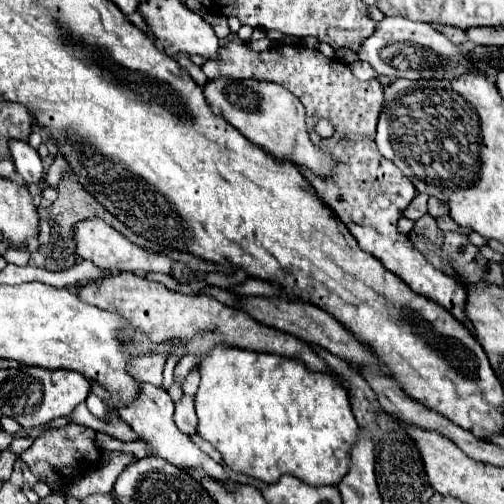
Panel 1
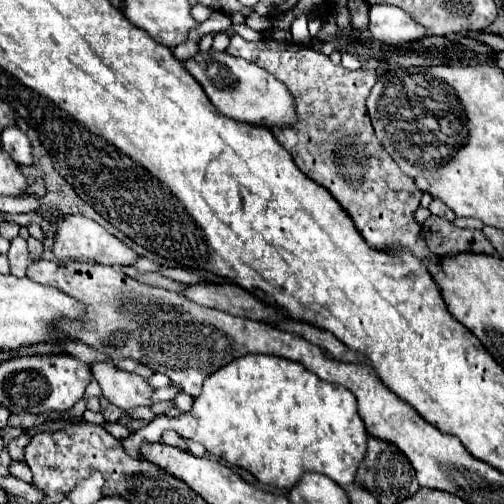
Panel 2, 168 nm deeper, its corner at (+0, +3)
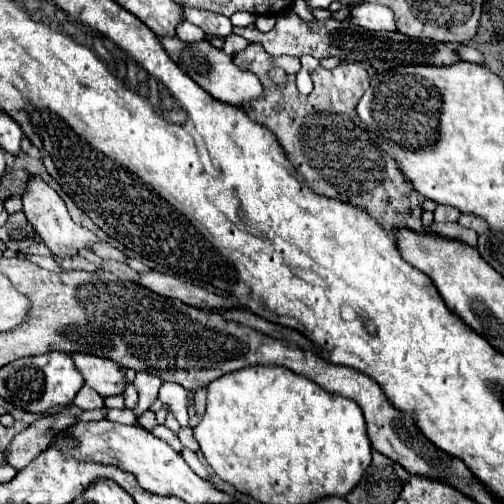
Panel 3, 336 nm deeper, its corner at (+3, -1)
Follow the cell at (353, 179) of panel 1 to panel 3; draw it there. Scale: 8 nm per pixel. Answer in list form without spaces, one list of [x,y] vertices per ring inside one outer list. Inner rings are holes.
[[[250,44],[246,50],[234,56],[234,62],[242,70],[254,72],[264,86],[264,96],[242,104],[242,110],[252,120],[276,134],[288,160],[294,164],[296,172],[306,178],[312,190],[326,198],[366,208],[390,236],[394,236],[396,228],[424,232],[424,196],[412,188],[404,174],[400,174],[396,160],[376,144],[374,136],[356,114],[356,104],[370,86],[370,76],[360,64],[342,62],[332,70],[318,66],[310,74],[314,80],[314,90],[308,96],[302,96],[296,88],[296,74],[300,70],[298,58],[270,56],[260,44]],[[270,68],[284,68],[288,74],[288,84],[276,86],[268,78]]]

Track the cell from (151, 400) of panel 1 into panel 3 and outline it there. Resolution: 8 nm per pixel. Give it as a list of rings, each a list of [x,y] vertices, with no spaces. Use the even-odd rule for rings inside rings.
[[[72,354],[76,370],[82,374],[84,384],[94,388],[100,396],[116,396],[124,392],[122,372],[116,362],[92,354]]]

